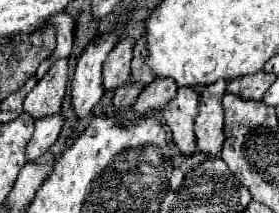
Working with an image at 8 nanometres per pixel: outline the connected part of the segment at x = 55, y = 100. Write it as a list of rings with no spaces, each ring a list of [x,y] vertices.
[[[59,59],[51,65],[45,77],[27,93],[23,101],[23,111],[33,119],[57,115],[61,109],[61,101],[67,89],[67,59]]]

